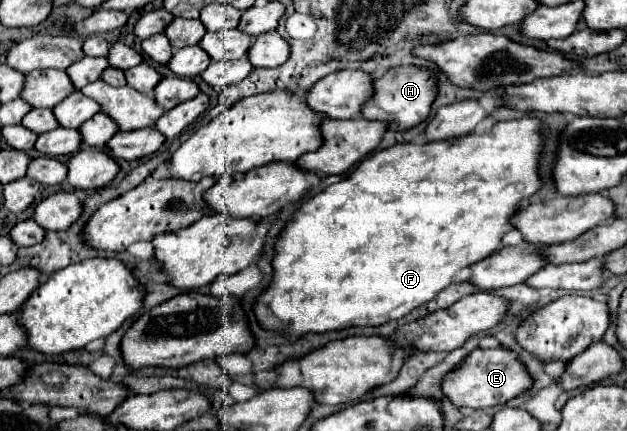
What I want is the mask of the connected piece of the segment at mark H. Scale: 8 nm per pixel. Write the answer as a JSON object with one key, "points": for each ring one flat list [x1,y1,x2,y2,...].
{"points":[[403,66,391,68,379,80,375,80,375,94,363,106,361,114,367,120,389,122,391,130,407,130,421,124,431,110,431,104,437,98,437,74,427,66]]}

